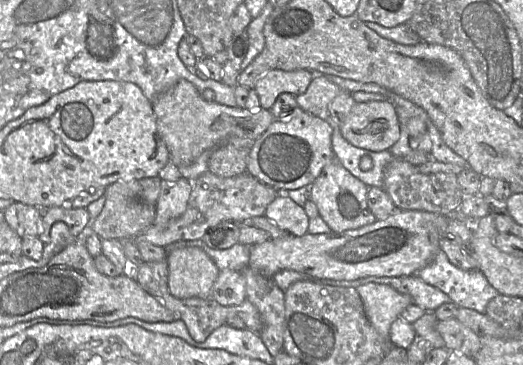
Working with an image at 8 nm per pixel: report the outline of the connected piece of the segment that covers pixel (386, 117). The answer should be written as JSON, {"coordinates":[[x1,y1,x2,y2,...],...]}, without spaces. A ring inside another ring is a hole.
{"coordinates":[[388,100,355,103,339,127,351,145,373,152,389,150,400,137,398,116]]}

